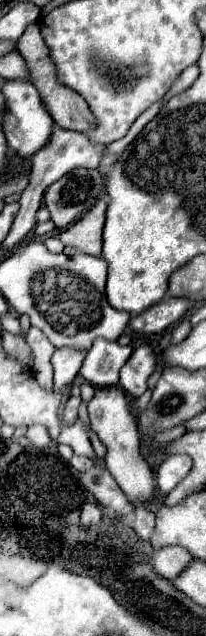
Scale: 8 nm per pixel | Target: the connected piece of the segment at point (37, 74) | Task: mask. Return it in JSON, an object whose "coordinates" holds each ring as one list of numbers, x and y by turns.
{"coordinates":[[30,24,24,34,16,40,16,50,20,52,20,56,24,58,28,72,30,72,30,82,36,86,36,90,40,92,42,104,46,106,48,114,52,116,52,120,56,122,56,126,66,128,66,130,78,130,78,132,88,132,94,126,94,118,92,112,88,110,88,104,84,102,84,98,80,94,76,94,74,90,70,90,68,86,60,84,56,78,56,66,50,58,50,50,46,46,46,42,40,36,40,26,38,24]]}

